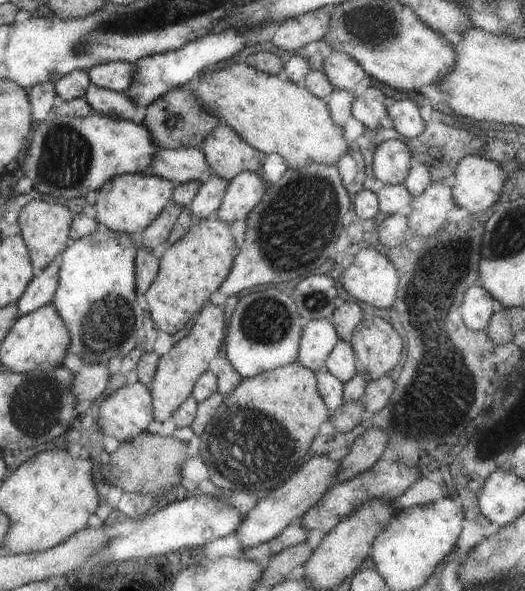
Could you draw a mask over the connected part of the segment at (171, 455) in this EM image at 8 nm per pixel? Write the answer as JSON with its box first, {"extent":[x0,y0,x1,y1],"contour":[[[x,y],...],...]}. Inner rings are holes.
{"extent":[99,431,187,497],"contour":[[[147,431],[138,433],[121,442],[109,455],[109,461],[99,465],[101,480],[104,484],[117,486],[123,492],[135,492],[153,497],[163,495],[181,481],[179,463],[187,455],[186,442],[163,437]]]}

